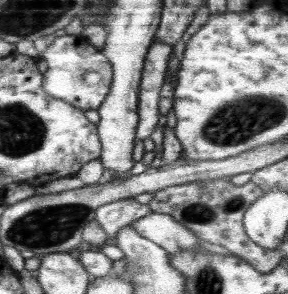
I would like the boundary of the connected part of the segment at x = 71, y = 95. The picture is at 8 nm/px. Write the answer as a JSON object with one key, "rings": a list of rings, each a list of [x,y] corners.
{"rings":[[[66,34],[57,37],[45,48],[42,58],[47,62],[47,71],[43,74],[42,88],[52,98],[69,102],[85,112],[98,110],[107,97],[112,83],[112,64],[102,51],[91,46],[82,35]]]}

